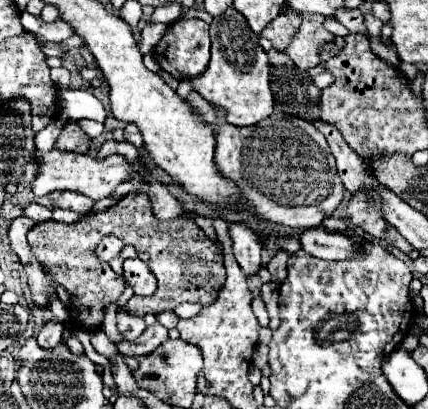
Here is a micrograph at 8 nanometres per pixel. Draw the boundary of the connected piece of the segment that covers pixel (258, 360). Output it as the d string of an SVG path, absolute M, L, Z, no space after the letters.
M259 344L255 348L255 354L253 354L253 364L255 364L255 367L262 369L265 364L268 364L268 352L268 346L263 346L263 344Z

